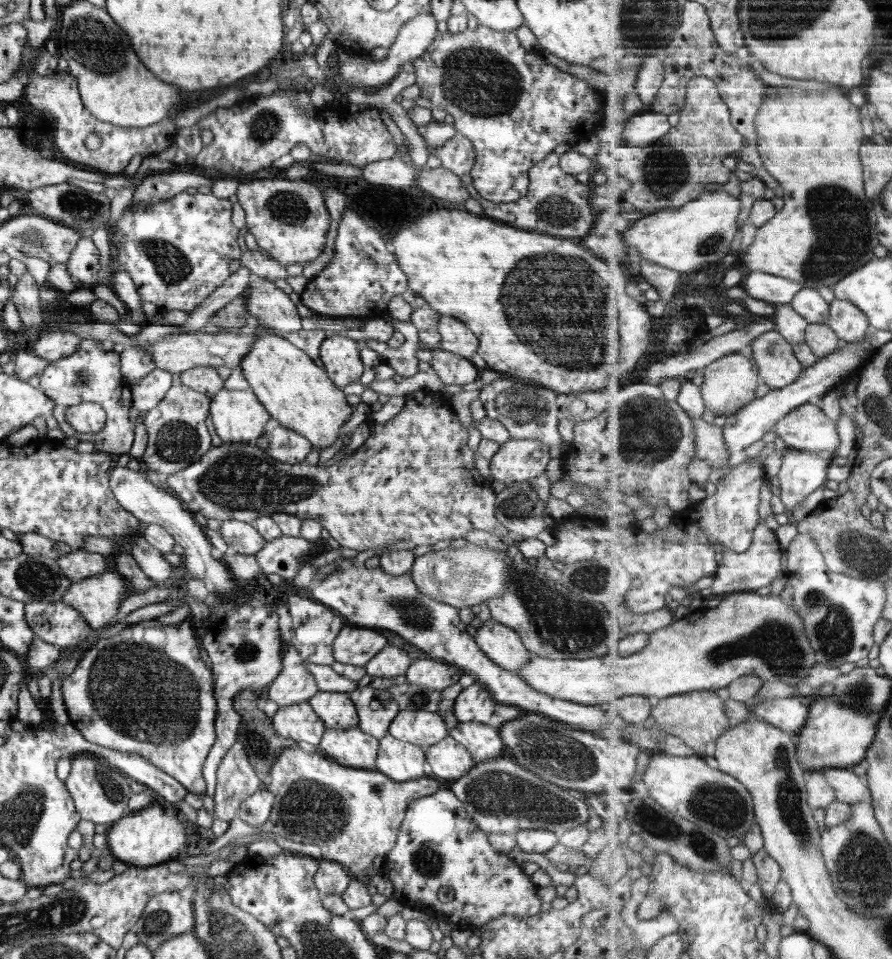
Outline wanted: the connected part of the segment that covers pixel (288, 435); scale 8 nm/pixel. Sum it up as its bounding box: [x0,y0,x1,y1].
[255,425,313,465]

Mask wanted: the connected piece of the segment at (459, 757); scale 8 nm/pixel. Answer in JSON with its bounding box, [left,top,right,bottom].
[425,734,476,780]

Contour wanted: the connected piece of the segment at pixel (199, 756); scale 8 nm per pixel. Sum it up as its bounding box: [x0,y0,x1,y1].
[62,618,217,795]

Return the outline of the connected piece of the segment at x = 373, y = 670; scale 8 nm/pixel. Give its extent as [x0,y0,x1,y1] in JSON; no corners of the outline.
[363,646,413,679]

